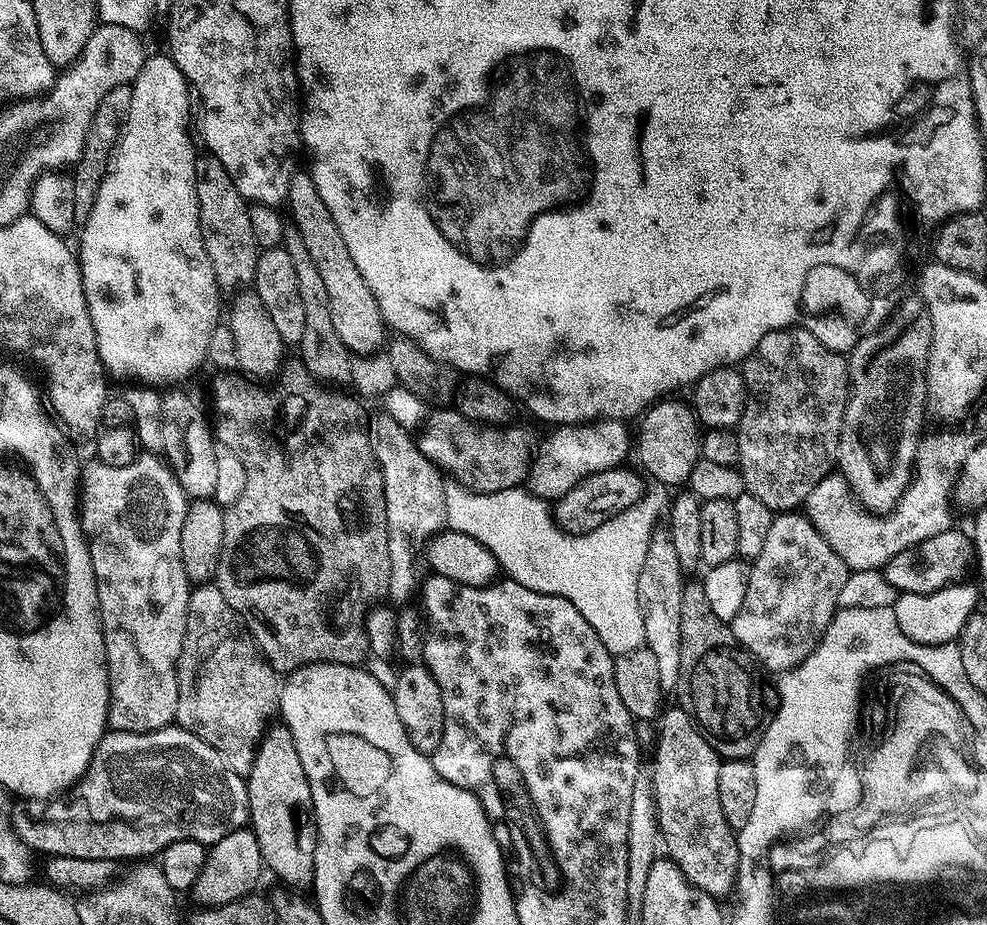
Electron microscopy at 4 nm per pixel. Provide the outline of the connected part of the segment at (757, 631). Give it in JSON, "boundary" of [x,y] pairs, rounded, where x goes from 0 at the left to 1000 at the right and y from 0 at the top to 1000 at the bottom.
{"boundary":[[[806,551],[783,557],[772,599],[764,602],[758,615],[758,632],[756,646],[752,646],[752,659],[748,659],[740,672],[746,695],[758,704],[767,719],[775,723],[778,721],[785,729],[806,722],[827,702],[837,677],[841,677],[845,664],[851,657],[849,641],[853,639],[853,629],[857,629],[860,617],[855,605],[849,603],[849,599],[845,599],[837,584],[825,573],[818,558]]]}

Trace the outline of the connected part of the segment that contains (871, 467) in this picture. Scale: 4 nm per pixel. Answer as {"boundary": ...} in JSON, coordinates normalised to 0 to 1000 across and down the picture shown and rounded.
{"boundary":[[[924,318],[917,324],[909,328],[905,338],[892,351],[889,359],[880,359],[872,362],[871,368],[862,376],[861,388],[859,389],[859,409],[861,412],[862,427],[859,429],[859,437],[855,440],[855,459],[851,466],[851,486],[849,490],[849,510],[859,523],[868,545],[876,554],[895,556],[904,552],[914,538],[914,534],[920,529],[924,519],[924,511],[928,504],[928,488],[934,475],[936,463],[936,445],[938,450],[938,438],[940,436],[940,414],[938,413],[938,400],[940,399],[940,384],[942,383],[942,370],[944,369],[944,354],[942,352],[942,339],[938,335],[936,325],[931,319]]]}

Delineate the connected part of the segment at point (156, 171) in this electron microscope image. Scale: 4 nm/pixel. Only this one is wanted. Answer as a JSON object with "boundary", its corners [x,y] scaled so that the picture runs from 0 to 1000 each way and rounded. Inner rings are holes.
{"boundary":[[[165,58],[166,61],[154,61],[151,59],[146,66],[144,76],[140,80],[140,84],[135,86],[134,92],[134,105],[132,106],[132,123],[126,129],[126,136],[122,144],[122,155],[119,156],[117,165],[111,174],[111,181],[108,188],[103,192],[103,201],[99,201],[99,214],[95,218],[95,227],[91,227],[91,236],[80,248],[81,251],[81,268],[79,267],[79,280],[81,282],[81,295],[83,296],[83,314],[87,318],[87,331],[91,335],[91,348],[95,352],[95,361],[97,362],[97,369],[99,370],[99,383],[101,389],[105,392],[106,399],[114,408],[123,406],[126,411],[136,411],[132,413],[141,413],[146,417],[163,417],[162,415],[174,415],[170,417],[178,417],[181,411],[186,411],[189,406],[195,406],[206,395],[208,396],[211,388],[210,375],[213,374],[213,363],[219,356],[220,351],[225,346],[225,335],[223,339],[223,319],[225,319],[225,312],[219,305],[219,297],[215,291],[215,284],[213,279],[209,275],[209,266],[205,262],[205,249],[203,248],[203,228],[201,227],[201,214],[199,213],[199,202],[197,201],[197,184],[199,183],[199,170],[201,168],[200,161],[195,161],[195,151],[190,148],[190,129],[193,129],[193,122],[190,119],[190,101],[193,98],[193,92],[189,84],[184,80],[184,76],[180,76],[180,71],[175,67],[173,59]]]}

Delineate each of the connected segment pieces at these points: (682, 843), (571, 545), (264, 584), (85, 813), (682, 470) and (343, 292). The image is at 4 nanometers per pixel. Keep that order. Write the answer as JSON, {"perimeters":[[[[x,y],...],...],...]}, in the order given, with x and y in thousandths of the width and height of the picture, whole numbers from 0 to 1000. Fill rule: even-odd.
{"perimeters":[[[[674,764],[667,775],[667,795],[663,805],[665,823],[661,826],[659,851],[665,867],[665,885],[669,893],[671,917],[676,929],[682,930],[703,959],[715,966],[733,971],[743,968],[749,941],[747,901],[732,880],[732,866],[727,863],[727,832],[732,819],[721,810],[721,801],[707,786],[702,771],[689,765]]],[[[454,521],[450,525],[452,566],[457,574],[476,577],[476,582],[488,586],[488,590],[501,599],[507,610],[507,618],[514,626],[524,627],[529,634],[549,642],[563,639],[582,649],[586,664],[590,664],[590,668],[602,677],[602,685],[610,690],[610,698],[614,698],[616,706],[623,711],[652,695],[650,659],[646,655],[646,621],[650,616],[650,608],[655,608],[655,595],[665,569],[665,560],[675,549],[673,532],[672,526],[658,526],[646,543],[625,558],[611,562],[602,573],[582,579],[564,571],[556,546],[530,526],[508,532],[477,532],[467,523]]],[[[294,387],[287,390],[286,397],[283,399],[282,405],[279,408],[280,415],[276,415],[271,419],[270,414],[260,413],[258,410],[252,409],[250,405],[244,404],[242,401],[224,401],[221,406],[215,411],[215,445],[213,441],[213,454],[217,459],[217,471],[224,480],[228,480],[233,486],[237,486],[237,491],[241,491],[242,497],[245,499],[246,506],[249,508],[249,526],[245,529],[245,538],[241,538],[241,543],[230,546],[227,555],[227,576],[225,577],[225,595],[223,596],[223,606],[219,610],[219,622],[217,630],[221,638],[225,638],[225,646],[229,646],[229,651],[233,651],[233,655],[239,661],[239,665],[247,671],[248,679],[255,685],[259,697],[263,699],[263,704],[267,706],[267,710],[272,712],[272,719],[276,721],[281,729],[291,729],[299,726],[301,722],[306,722],[310,718],[359,718],[362,720],[370,717],[373,704],[373,682],[369,676],[369,670],[373,667],[374,658],[384,654],[386,650],[392,645],[393,635],[395,634],[395,590],[393,589],[393,561],[391,560],[391,534],[389,533],[389,518],[387,517],[387,508],[385,499],[381,494],[381,484],[377,481],[377,472],[375,470],[375,450],[369,446],[369,441],[364,437],[366,434],[360,427],[352,428],[349,424],[339,424],[339,418],[333,417],[331,414],[322,411],[311,398],[308,389]]],[[[178,783],[152,791],[106,790],[92,817],[88,832],[74,851],[70,863],[67,874],[76,878],[77,902],[63,902],[67,897],[63,891],[51,891],[47,886],[30,890],[26,882],[13,881],[12,891],[20,908],[26,910],[28,917],[50,926],[119,932],[124,932],[126,928],[142,930],[161,924],[164,918],[178,909],[195,908],[214,915],[229,906],[229,902],[240,899],[252,890],[248,840],[233,832],[233,828],[227,823],[225,815],[217,811],[217,806],[205,802],[205,798]]],[[[673,430],[660,438],[651,446],[648,456],[648,472],[645,476],[643,472],[642,476],[643,492],[644,489],[648,492],[647,505],[653,511],[657,509],[665,518],[662,520],[666,524],[696,524],[703,504],[711,496],[709,491],[711,459],[705,453],[705,446],[696,436],[688,437],[685,430]]],[[[301,184],[294,192],[290,225],[296,228],[295,241],[310,261],[310,270],[314,270],[314,279],[318,279],[322,297],[331,310],[334,336],[343,365],[357,383],[380,382],[386,375],[384,372],[390,371],[389,345],[379,318],[375,318],[375,309],[371,309],[371,301],[363,296],[363,288],[359,288],[359,279],[355,279],[355,270],[351,270],[351,262],[347,262],[347,253],[342,253],[338,236],[334,236],[334,227],[330,227],[330,218],[326,218],[322,210],[322,201],[318,201],[315,185]]]]}

